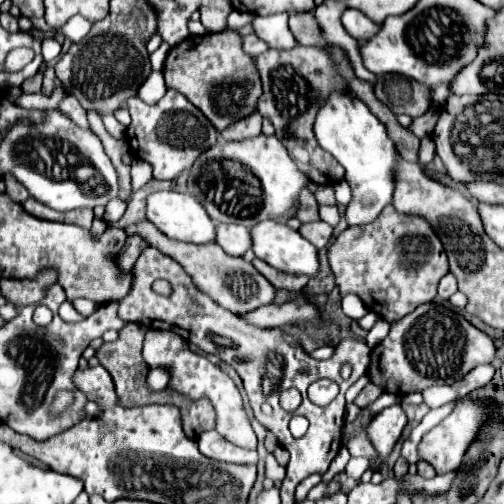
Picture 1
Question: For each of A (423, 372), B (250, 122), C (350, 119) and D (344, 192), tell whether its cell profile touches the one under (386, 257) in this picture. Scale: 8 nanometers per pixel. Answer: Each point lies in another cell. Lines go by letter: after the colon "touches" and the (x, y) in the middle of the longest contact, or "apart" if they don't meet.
A: touches (413, 310)
B: apart
C: touches (373, 220)
D: apart

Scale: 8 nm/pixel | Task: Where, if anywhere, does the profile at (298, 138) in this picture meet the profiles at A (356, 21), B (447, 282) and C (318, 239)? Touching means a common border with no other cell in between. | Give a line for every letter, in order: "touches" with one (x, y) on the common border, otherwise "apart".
A: apart
B: apart
C: apart

